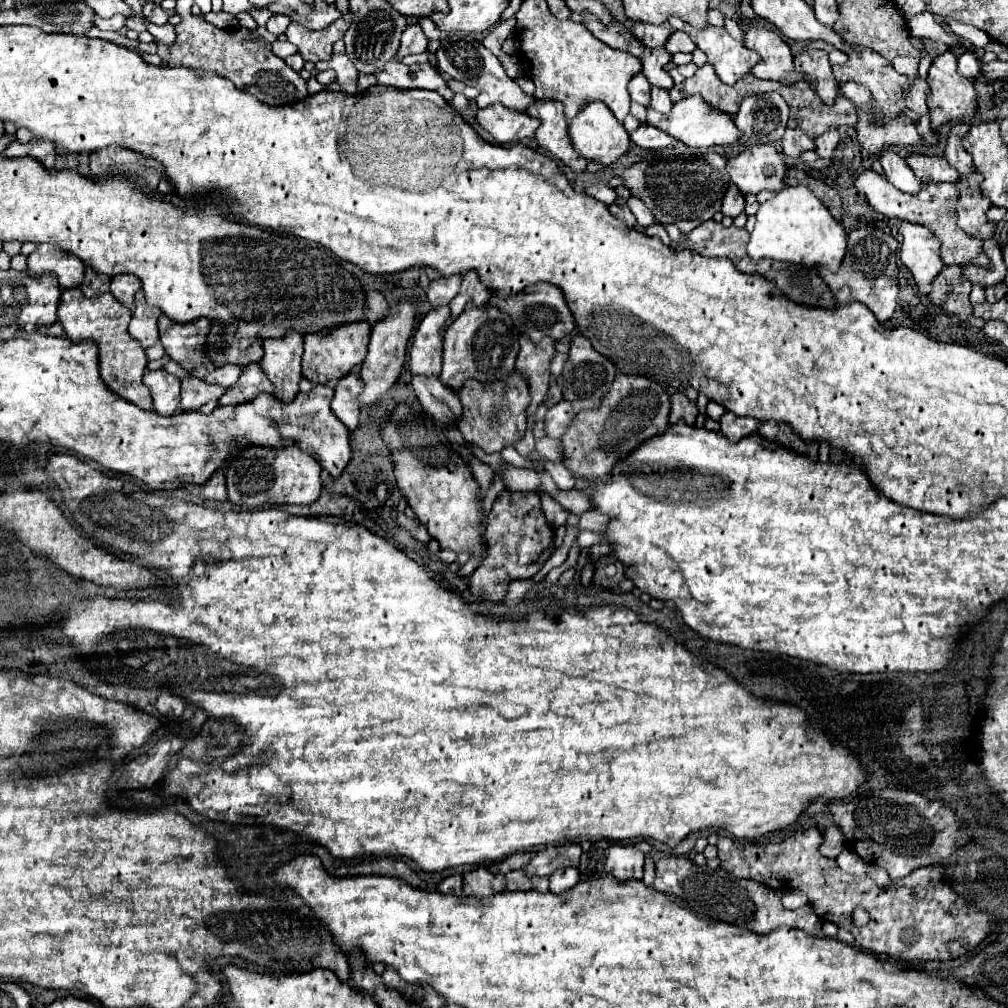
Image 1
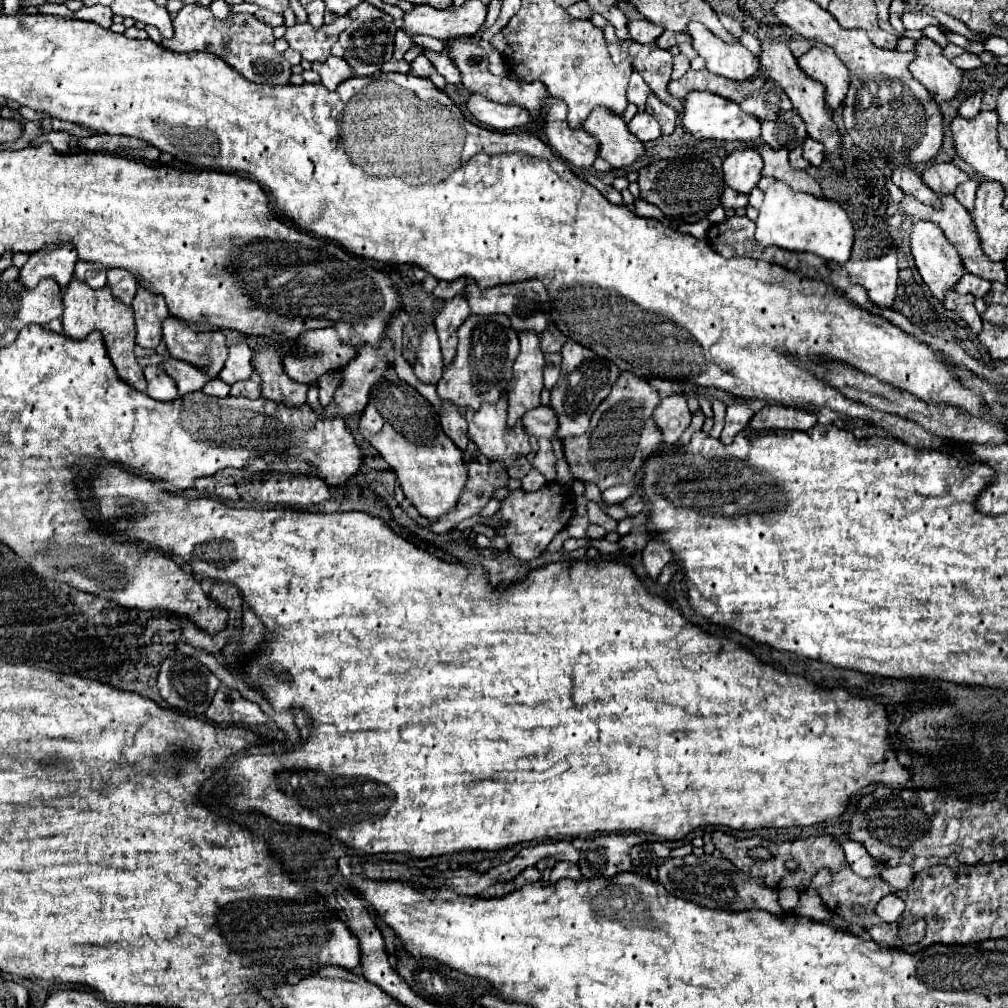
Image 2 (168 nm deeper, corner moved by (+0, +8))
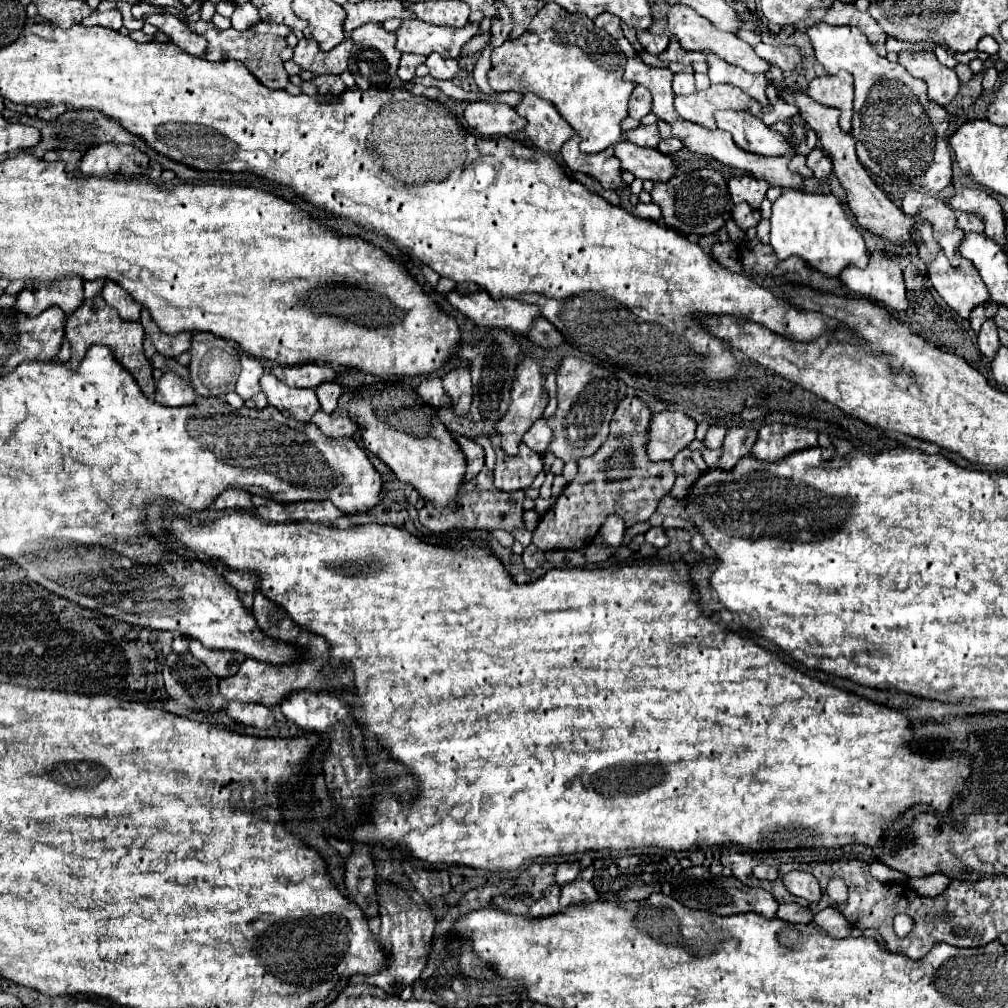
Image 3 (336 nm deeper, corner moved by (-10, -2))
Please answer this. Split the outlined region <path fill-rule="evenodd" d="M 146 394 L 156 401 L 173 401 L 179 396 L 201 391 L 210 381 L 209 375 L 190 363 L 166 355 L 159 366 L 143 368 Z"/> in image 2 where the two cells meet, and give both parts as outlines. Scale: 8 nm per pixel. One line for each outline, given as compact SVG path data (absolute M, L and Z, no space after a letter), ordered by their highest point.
M166 355L165 360L158 367L174 379L178 387L179 396L201 391L205 384L210 381L209 375L202 369L196 369L190 363L174 359L170 355Z
M158 366L143 368L147 382L146 394L156 401L173 401L179 397L178 387L172 377L161 370Z

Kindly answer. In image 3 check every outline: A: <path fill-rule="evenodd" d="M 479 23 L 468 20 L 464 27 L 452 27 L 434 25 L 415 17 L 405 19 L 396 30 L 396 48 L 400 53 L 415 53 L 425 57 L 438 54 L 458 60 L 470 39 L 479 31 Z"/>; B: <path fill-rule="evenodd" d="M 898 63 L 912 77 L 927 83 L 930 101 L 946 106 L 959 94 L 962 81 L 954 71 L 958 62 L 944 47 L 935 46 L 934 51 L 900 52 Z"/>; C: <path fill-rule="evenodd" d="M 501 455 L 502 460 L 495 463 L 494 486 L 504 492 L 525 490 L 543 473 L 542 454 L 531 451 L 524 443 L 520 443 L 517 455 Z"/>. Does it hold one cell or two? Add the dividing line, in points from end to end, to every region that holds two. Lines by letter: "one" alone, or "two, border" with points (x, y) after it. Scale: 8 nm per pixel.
A: one
B: two, border (933, 51), (940, 62), (953, 70)
C: one

